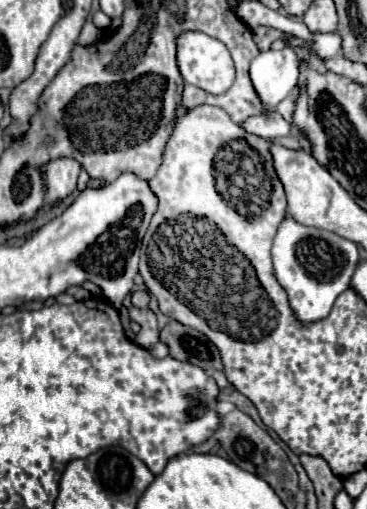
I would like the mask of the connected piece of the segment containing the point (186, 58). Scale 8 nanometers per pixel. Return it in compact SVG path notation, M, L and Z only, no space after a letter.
M185 30L177 34L175 38L177 44L177 66L181 72L181 78L205 92L211 94L223 94L235 80L235 70L233 70L233 60L229 56L229 50L225 48L223 42L197 32L197 30Z

